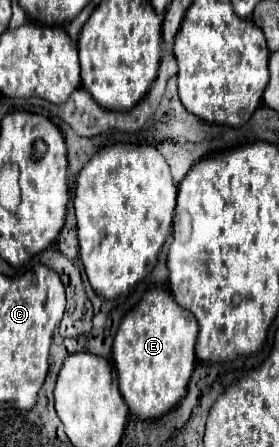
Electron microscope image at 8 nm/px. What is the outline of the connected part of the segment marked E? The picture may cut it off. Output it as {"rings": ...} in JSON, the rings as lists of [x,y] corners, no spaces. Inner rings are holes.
{"rings":[[[150,289],[140,303],[124,315],[112,345],[112,361],[118,373],[120,393],[128,409],[142,419],[156,419],[170,411],[184,395],[194,371],[196,319],[174,303],[170,291]]]}

